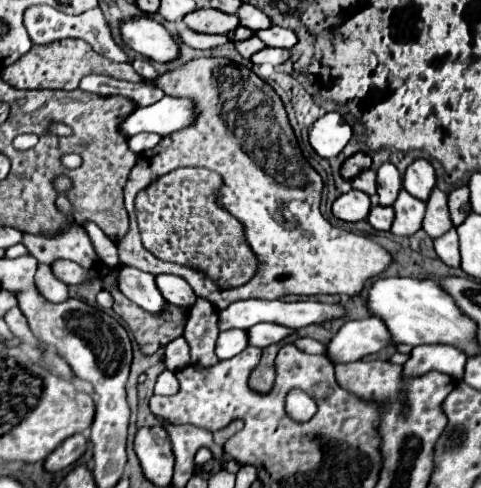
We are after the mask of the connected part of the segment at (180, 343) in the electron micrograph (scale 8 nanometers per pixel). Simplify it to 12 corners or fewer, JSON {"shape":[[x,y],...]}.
{"shape":[[184,337],[165,347],[164,364],[176,372],[190,364]]}

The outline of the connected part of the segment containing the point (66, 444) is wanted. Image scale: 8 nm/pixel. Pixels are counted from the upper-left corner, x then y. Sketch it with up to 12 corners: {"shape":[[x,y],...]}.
{"shape":[[82,433],[68,437],[44,459],[46,471],[72,465],[86,451]]}

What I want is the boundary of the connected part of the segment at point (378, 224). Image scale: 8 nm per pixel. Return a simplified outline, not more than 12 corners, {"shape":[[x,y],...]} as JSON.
{"shape":[[374,205],[368,223],[378,231],[388,231],[394,209]]}

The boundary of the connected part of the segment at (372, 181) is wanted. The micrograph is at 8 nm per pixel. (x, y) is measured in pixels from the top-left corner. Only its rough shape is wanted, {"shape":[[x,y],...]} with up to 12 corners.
{"shape":[[360,173],[350,181],[352,189],[376,193],[376,173]]}

